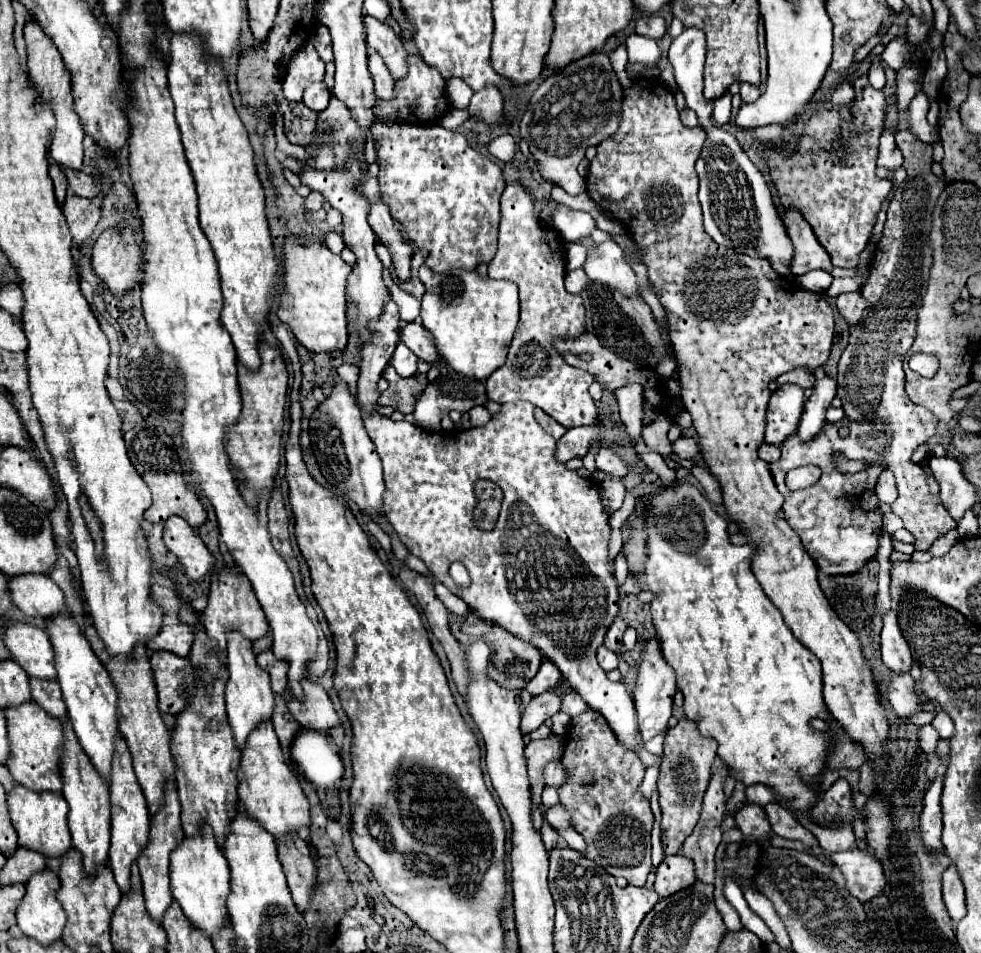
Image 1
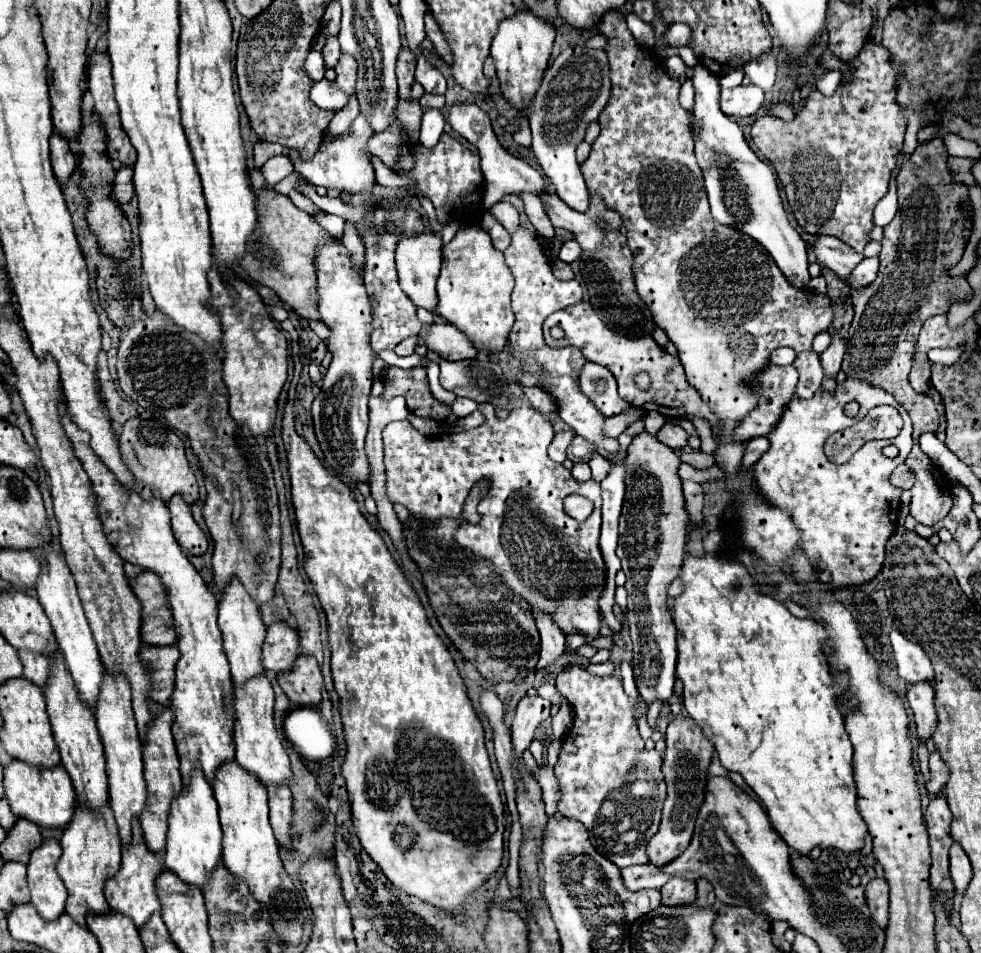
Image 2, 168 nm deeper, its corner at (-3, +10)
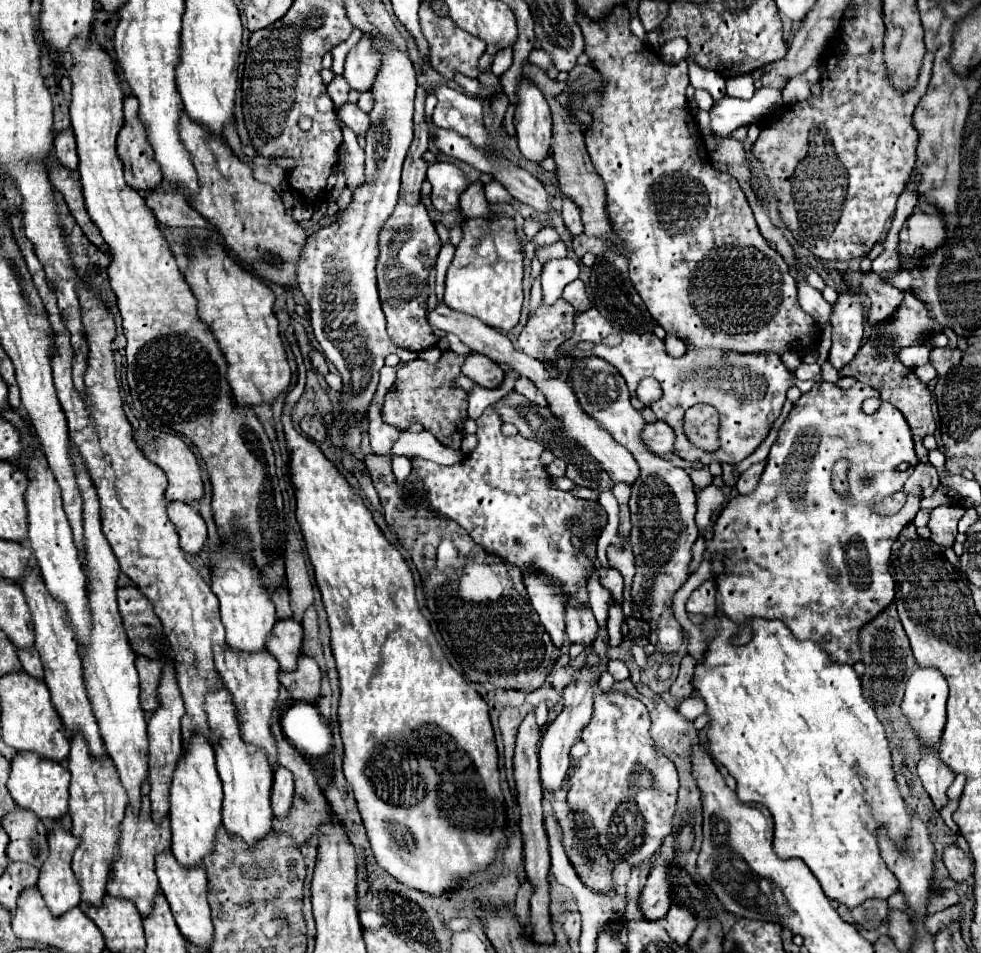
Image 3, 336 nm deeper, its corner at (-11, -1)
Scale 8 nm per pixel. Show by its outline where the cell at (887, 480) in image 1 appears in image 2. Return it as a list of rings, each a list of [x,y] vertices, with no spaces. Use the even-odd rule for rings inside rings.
[[[902,464],[902,466],[898,466],[898,468],[892,472],[890,482],[892,482],[896,488],[900,488],[900,490],[908,490],[908,488],[914,484],[914,476],[912,476],[910,468],[908,468],[906,464]]]

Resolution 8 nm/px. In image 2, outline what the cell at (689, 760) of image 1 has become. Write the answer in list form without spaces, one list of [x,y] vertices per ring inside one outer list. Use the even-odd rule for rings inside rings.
[[[676,716],[666,730],[666,754],[664,754],[664,780],[668,786],[668,796],[662,810],[662,822],[658,834],[648,842],[648,856],[650,862],[662,866],[676,856],[680,856],[686,846],[690,844],[696,816],[700,806],[704,804],[706,796],[706,782],[708,782],[708,766],[712,760],[714,744],[704,736],[700,726],[690,716]]]

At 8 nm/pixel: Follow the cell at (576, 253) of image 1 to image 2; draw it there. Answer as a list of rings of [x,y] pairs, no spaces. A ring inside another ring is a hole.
[[[566,240],[564,244],[562,244],[562,248],[560,248],[560,254],[558,254],[558,258],[562,260],[562,262],[574,262],[578,256],[582,254],[582,248],[578,246],[578,242],[576,240]]]

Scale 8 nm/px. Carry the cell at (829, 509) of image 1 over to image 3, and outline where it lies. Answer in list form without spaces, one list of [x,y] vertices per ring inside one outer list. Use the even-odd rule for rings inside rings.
[[[818,381],[814,383],[814,387],[804,393],[792,407],[788,419],[784,421],[780,435],[776,439],[776,443],[770,449],[770,455],[766,459],[766,467],[764,473],[760,477],[758,487],[748,493],[748,495],[736,495],[734,499],[728,501],[728,505],[722,509],[722,513],[718,515],[716,523],[714,523],[714,539],[706,541],[706,549],[712,553],[712,579],[716,583],[716,605],[718,609],[728,615],[736,625],[740,625],[740,633],[736,633],[736,641],[732,641],[734,645],[744,645],[752,639],[752,629],[748,629],[748,621],[752,621],[752,617],[760,617],[760,619],[780,619],[784,621],[784,625],[788,625],[788,629],[792,631],[794,637],[798,639],[812,639],[812,641],[822,641],[826,633],[832,633],[832,641],[824,643],[824,651],[832,657],[832,661],[840,661],[840,663],[848,663],[854,665],[860,661],[860,629],[872,621],[872,617],[876,617],[876,613],[882,613],[894,599],[894,579],[888,573],[888,559],[890,559],[890,549],[892,543],[898,539],[898,533],[912,523],[912,519],[916,517],[916,513],[920,511],[920,497],[908,497],[906,505],[902,507],[900,513],[892,515],[892,517],[882,517],[878,513],[874,513],[870,509],[872,503],[896,493],[904,489],[904,483],[908,479],[908,475],[912,473],[912,467],[918,463],[918,457],[914,453],[914,441],[912,441],[912,433],[910,427],[906,425],[904,415],[890,405],[888,401],[882,401],[882,407],[878,407],[872,415],[866,415],[862,411],[862,401],[868,397],[876,397],[876,389],[864,385],[864,383],[854,383],[850,389],[840,389],[834,383],[826,383],[826,381]],[[838,459],[846,459],[848,461],[848,483],[850,483],[850,497],[840,497],[834,493],[832,489],[832,467]],[[900,463],[908,463],[910,469],[908,471],[896,471],[896,467]],[[864,477],[870,479],[870,483],[864,483]]]

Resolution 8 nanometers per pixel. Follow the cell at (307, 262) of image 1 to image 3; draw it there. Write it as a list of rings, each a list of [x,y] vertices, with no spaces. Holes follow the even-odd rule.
[[[184,111],[180,117],[180,141],[192,157],[200,185],[200,191],[196,197],[188,197],[188,203],[218,227],[226,239],[226,245],[262,279],[280,285],[294,285],[298,257],[306,243],[306,233],[288,215],[280,195],[270,185],[258,183],[250,165],[240,161],[226,141],[208,137],[200,125],[192,125],[192,121],[184,117]]]

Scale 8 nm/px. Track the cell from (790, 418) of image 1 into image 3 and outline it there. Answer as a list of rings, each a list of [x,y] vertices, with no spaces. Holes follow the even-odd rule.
[[[590,309],[590,311],[578,315],[574,319],[574,325],[576,325],[574,327],[574,335],[568,341],[564,341],[562,347],[566,351],[574,353],[574,357],[598,355],[598,357],[606,359],[608,363],[612,363],[628,383],[632,407],[644,407],[644,403],[640,403],[638,397],[636,397],[636,387],[644,377],[654,377],[660,383],[662,399],[652,403],[650,409],[656,413],[658,419],[666,421],[674,429],[674,433],[676,433],[674,455],[678,455],[684,461],[696,461],[696,463],[702,463],[702,465],[710,465],[712,461],[736,465],[742,459],[746,459],[766,439],[768,431],[772,429],[772,423],[778,419],[778,415],[782,411],[782,405],[786,401],[786,391],[792,387],[792,375],[784,367],[780,355],[776,355],[776,353],[752,353],[752,355],[746,355],[746,353],[720,353],[720,349],[692,349],[692,345],[686,345],[686,353],[680,359],[674,359],[674,357],[670,357],[666,353],[664,341],[658,339],[654,333],[628,333],[628,331],[622,331],[622,343],[620,345],[616,345],[616,347],[604,345],[602,339],[606,335],[610,335],[614,329],[596,309]],[[696,403],[712,405],[720,413],[720,441],[722,441],[722,447],[716,453],[706,453],[706,451],[696,449],[694,445],[688,443],[688,439],[684,435],[684,429],[682,429],[684,413],[686,413],[686,409],[690,409]]]

